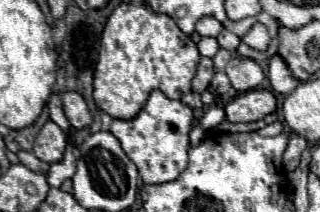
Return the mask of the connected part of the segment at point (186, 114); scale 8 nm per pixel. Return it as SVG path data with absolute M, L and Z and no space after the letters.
M154 90L144 108L132 120L112 120L112 132L126 156L136 164L144 184L164 184L176 180L188 168L188 134L192 128L192 110L180 102L170 100L160 90Z

